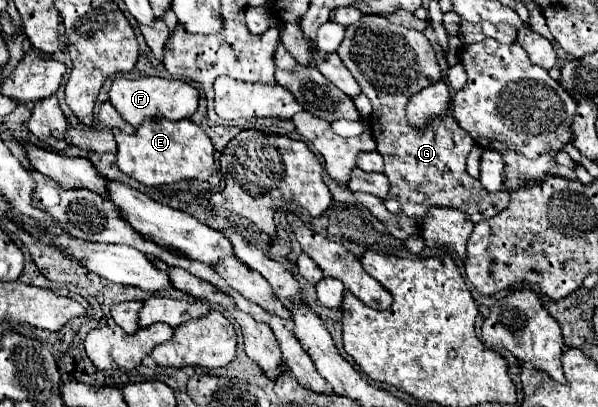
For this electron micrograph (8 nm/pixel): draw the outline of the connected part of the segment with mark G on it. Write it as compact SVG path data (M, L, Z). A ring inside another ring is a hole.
M362 16L346 28L338 54L372 102L370 132L384 158L382 174L390 182L390 192L384 202L390 212L402 212L422 220L432 206L452 206L466 212L476 224L478 220L496 216L510 204L510 192L500 190L490 194L478 180L468 176L466 158L475 142L462 132L453 117L436 117L422 130L408 124L406 104L410 96L442 78L434 50L422 32L396 26L384 16Z

